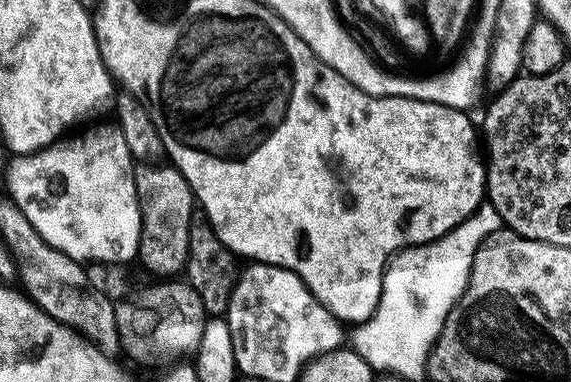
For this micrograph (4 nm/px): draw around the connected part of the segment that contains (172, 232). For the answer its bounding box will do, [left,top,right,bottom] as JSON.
[134,163,197,279]

